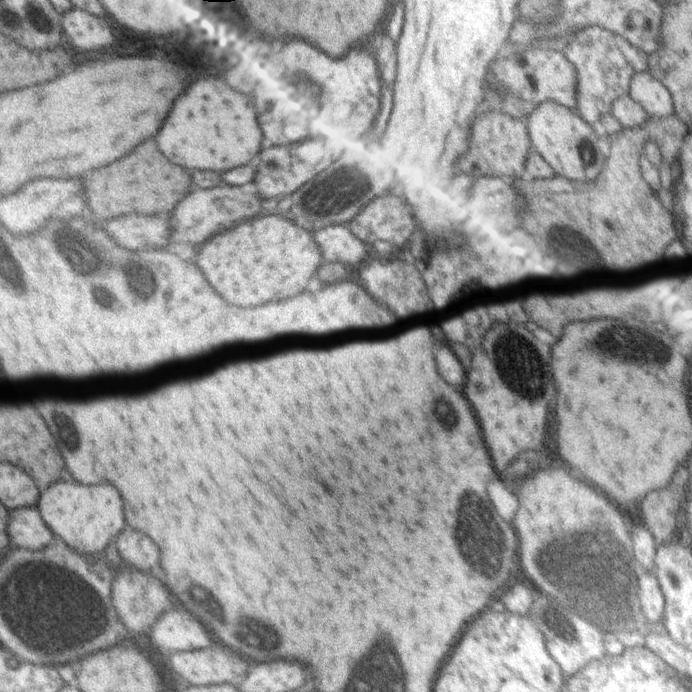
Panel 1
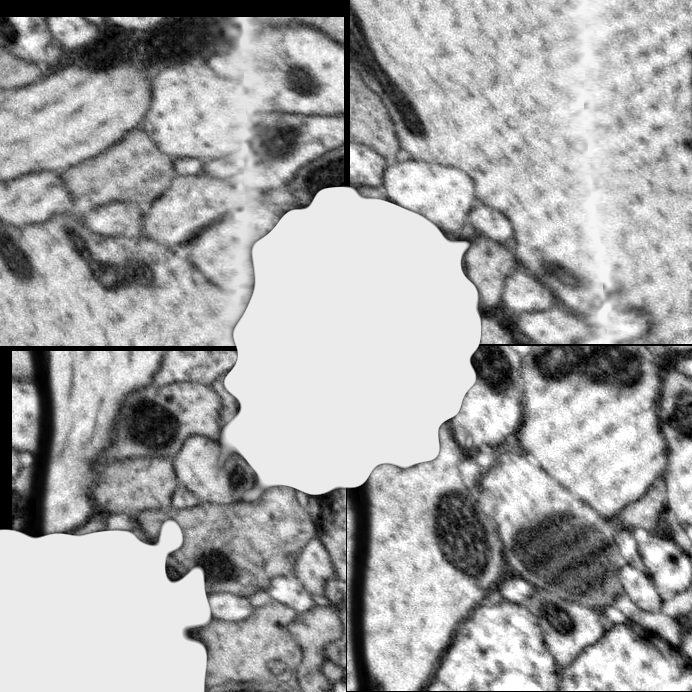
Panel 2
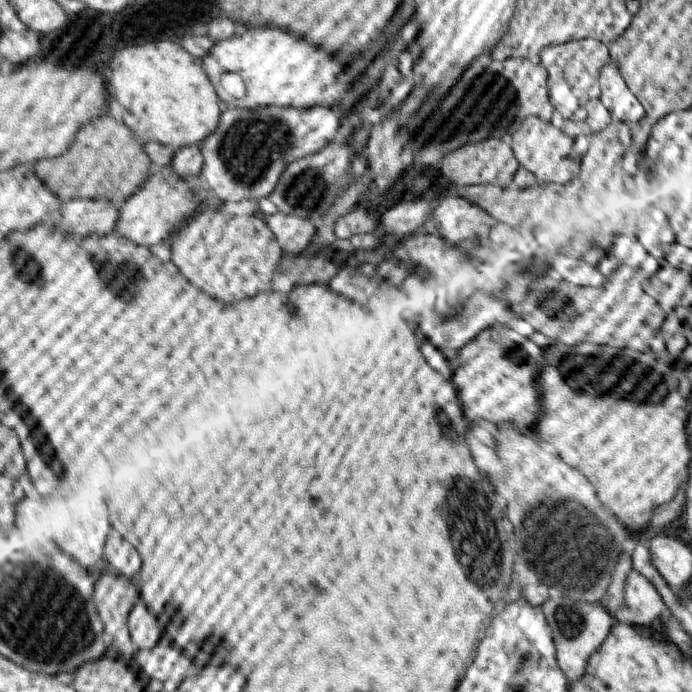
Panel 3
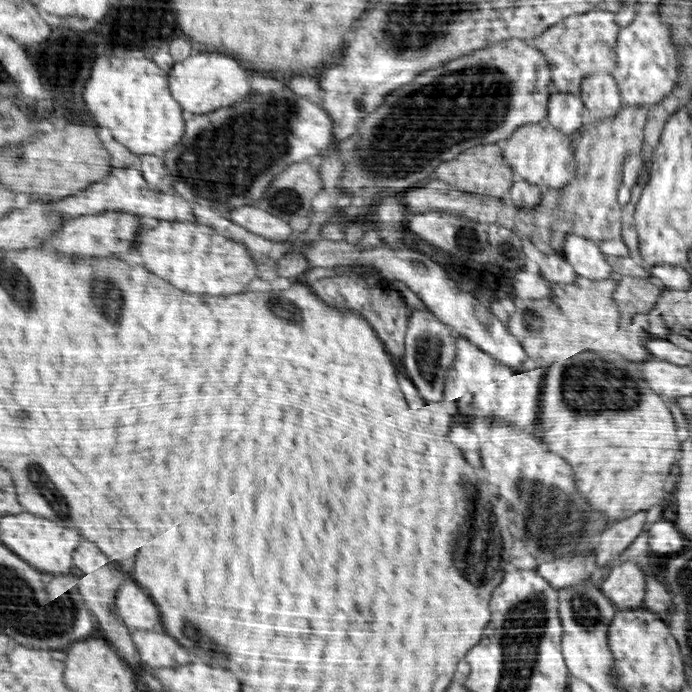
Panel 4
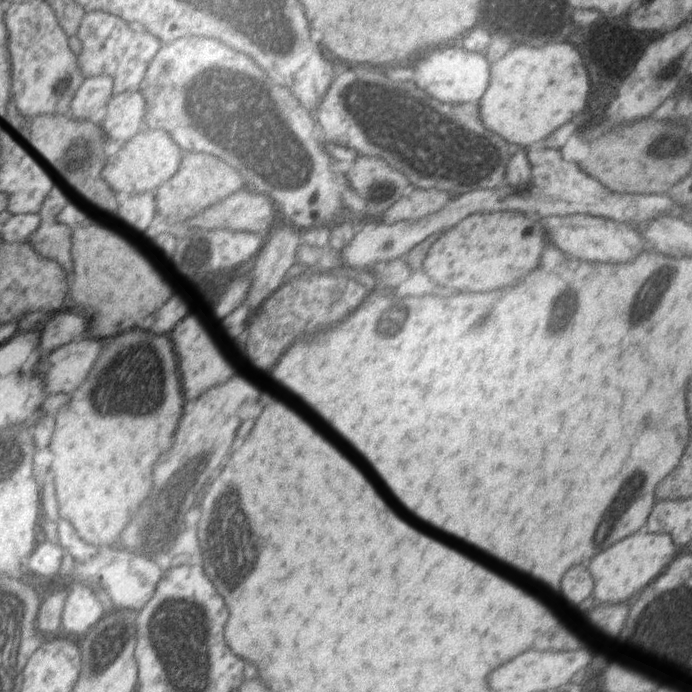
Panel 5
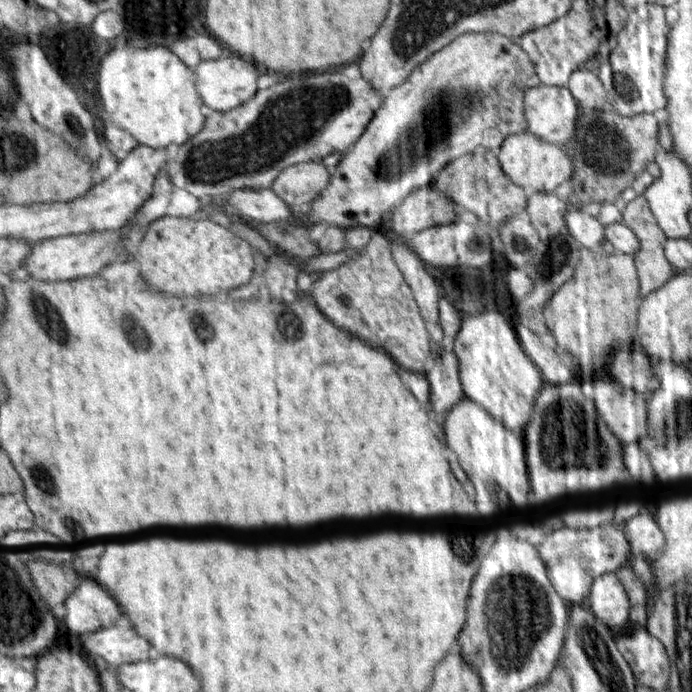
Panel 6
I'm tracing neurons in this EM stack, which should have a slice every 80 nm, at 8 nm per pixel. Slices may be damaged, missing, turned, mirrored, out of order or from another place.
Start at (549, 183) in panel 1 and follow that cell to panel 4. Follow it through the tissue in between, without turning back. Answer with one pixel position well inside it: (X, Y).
(590, 207)

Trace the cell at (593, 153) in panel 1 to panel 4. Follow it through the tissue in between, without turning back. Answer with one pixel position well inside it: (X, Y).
(536, 155)

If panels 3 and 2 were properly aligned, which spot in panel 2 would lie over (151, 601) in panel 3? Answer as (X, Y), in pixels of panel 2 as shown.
(515, 263)

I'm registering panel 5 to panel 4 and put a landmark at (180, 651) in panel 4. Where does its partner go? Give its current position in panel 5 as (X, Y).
(546, 637)

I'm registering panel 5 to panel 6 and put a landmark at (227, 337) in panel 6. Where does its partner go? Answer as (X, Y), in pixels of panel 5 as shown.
(457, 335)

